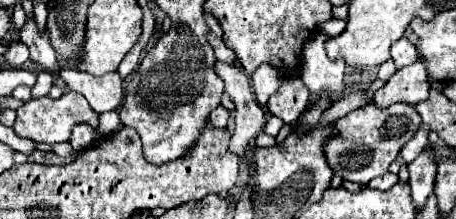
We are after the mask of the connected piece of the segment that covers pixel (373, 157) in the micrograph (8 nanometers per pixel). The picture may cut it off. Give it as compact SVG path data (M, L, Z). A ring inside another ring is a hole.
M373 104L357 108L333 124L337 128L337 134L329 136L323 144L327 164L333 174L341 176L343 180L367 184L375 176L389 172L391 162L395 162L399 150L415 134L419 124L419 114L409 104L393 104L387 110L379 110Z

